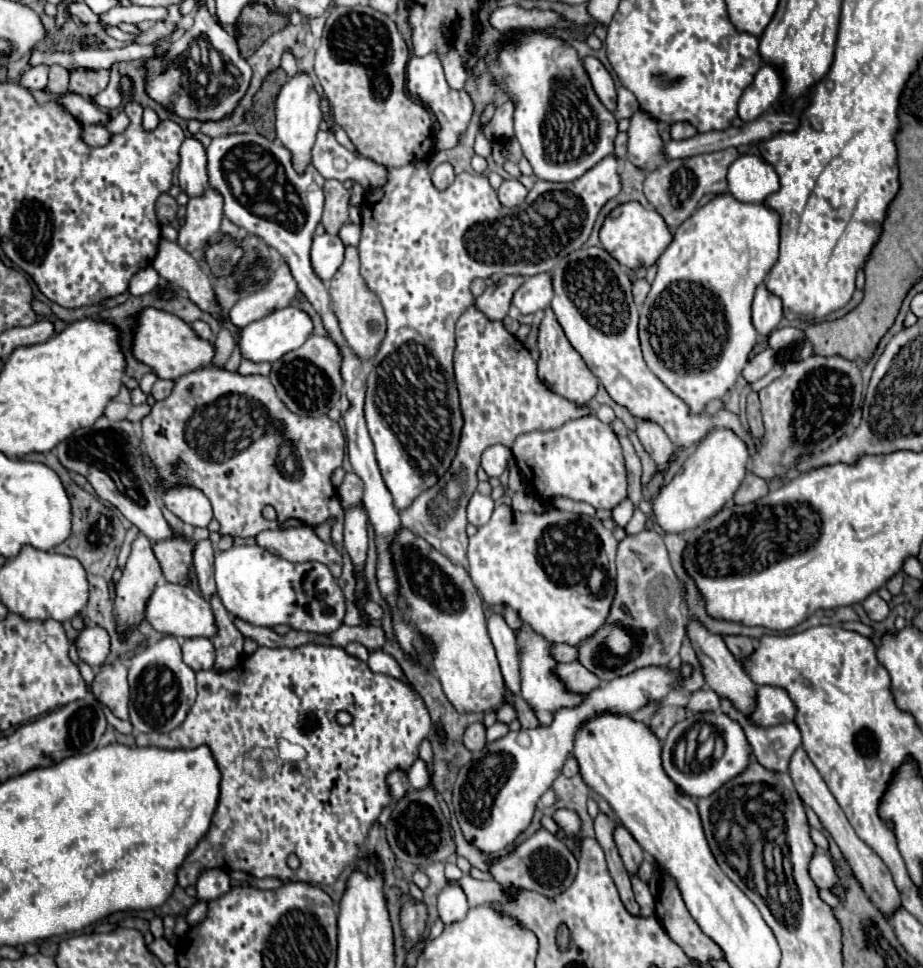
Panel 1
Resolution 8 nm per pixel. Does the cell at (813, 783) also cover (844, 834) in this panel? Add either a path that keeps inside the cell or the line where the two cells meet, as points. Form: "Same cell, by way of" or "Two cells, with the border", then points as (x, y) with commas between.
Same cell, by way of (831, 808)

